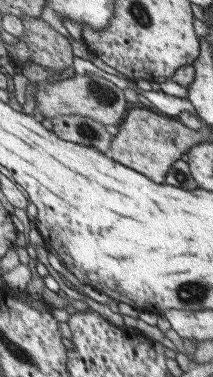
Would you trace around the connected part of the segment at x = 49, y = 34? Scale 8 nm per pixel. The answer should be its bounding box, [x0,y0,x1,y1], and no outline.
[22,17,74,73]

